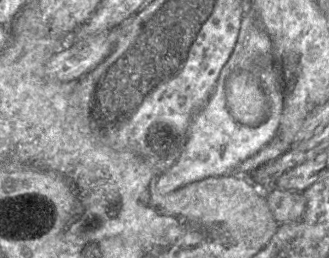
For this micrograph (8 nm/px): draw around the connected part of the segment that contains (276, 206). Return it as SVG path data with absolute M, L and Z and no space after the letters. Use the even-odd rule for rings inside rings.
M275 188L268 192L266 200L279 224L298 221L305 212L306 200L303 192Z

